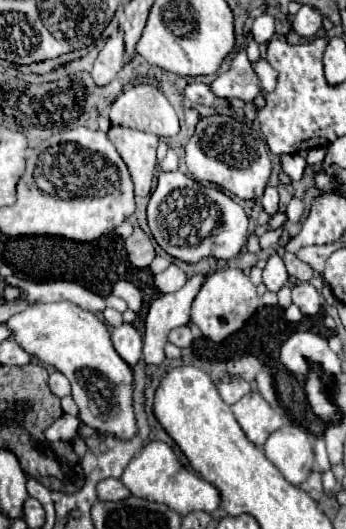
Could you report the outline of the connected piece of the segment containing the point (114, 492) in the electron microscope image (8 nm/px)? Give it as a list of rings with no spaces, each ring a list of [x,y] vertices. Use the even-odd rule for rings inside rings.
[[[107,478],[97,484],[97,496],[103,502],[119,502],[129,496],[129,490],[117,478]]]

